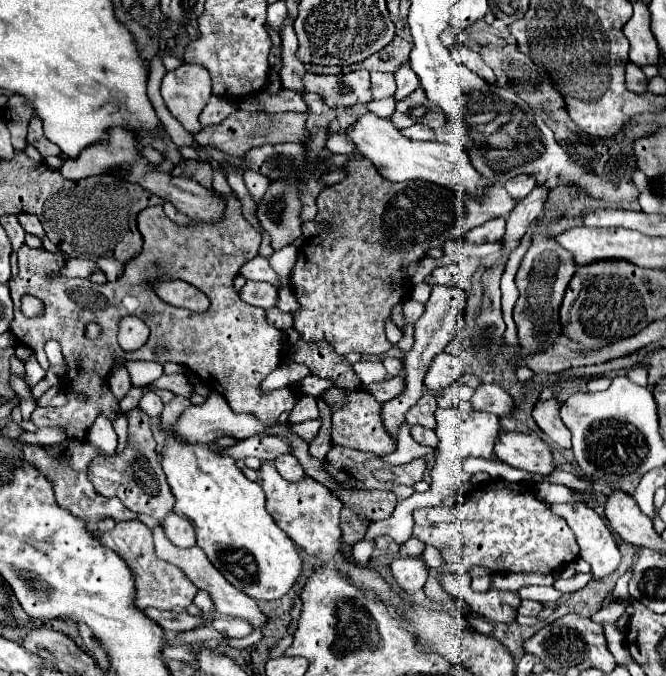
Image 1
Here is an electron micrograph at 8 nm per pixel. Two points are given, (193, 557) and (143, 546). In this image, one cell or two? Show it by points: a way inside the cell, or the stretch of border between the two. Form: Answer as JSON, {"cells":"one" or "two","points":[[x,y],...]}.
{"cells":"two","points":[[151,531],[156,554],[163,561],[168,561],[175,565],[175,567],[178,567],[198,590]]}

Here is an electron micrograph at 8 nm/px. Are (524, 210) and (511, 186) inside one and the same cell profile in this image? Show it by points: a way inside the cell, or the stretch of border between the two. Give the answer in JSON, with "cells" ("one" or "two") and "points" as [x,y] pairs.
{"cells":"two","points":[[516,202],[519,202],[521,201],[521,199],[527,197],[527,195],[538,184]]}

